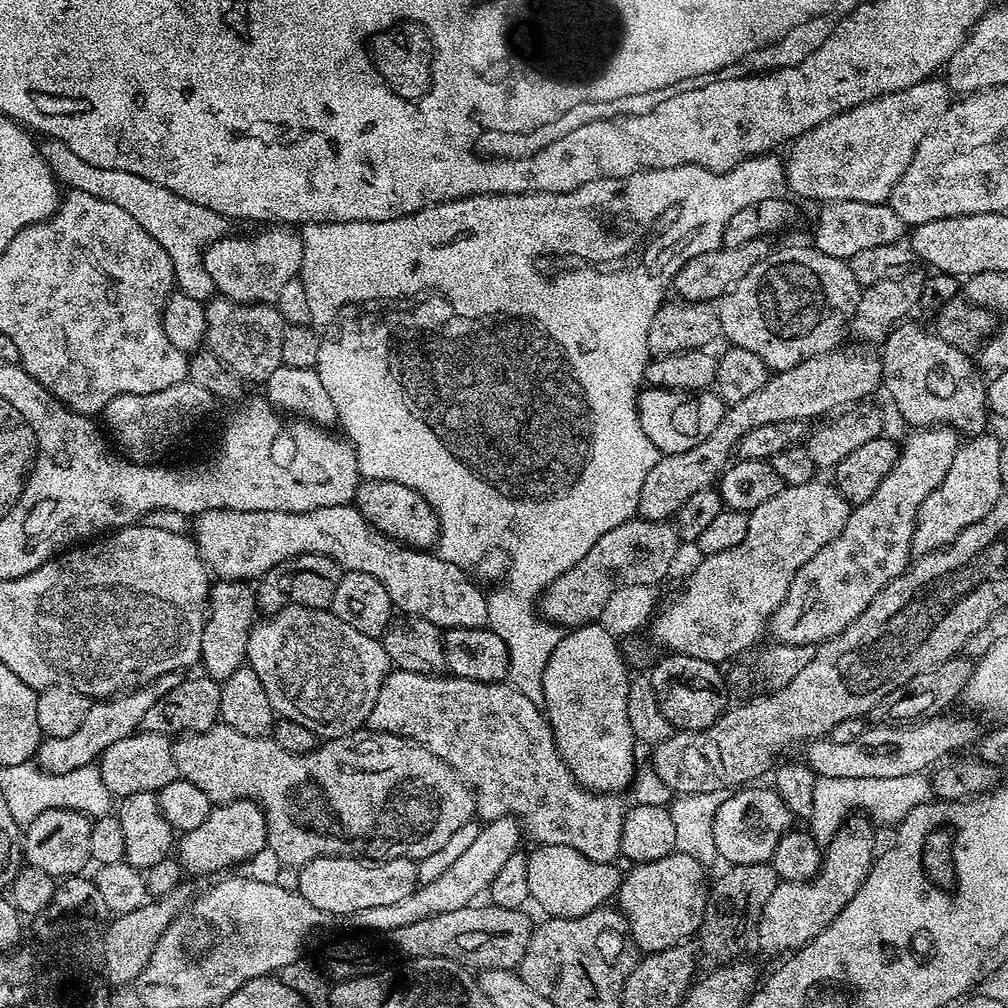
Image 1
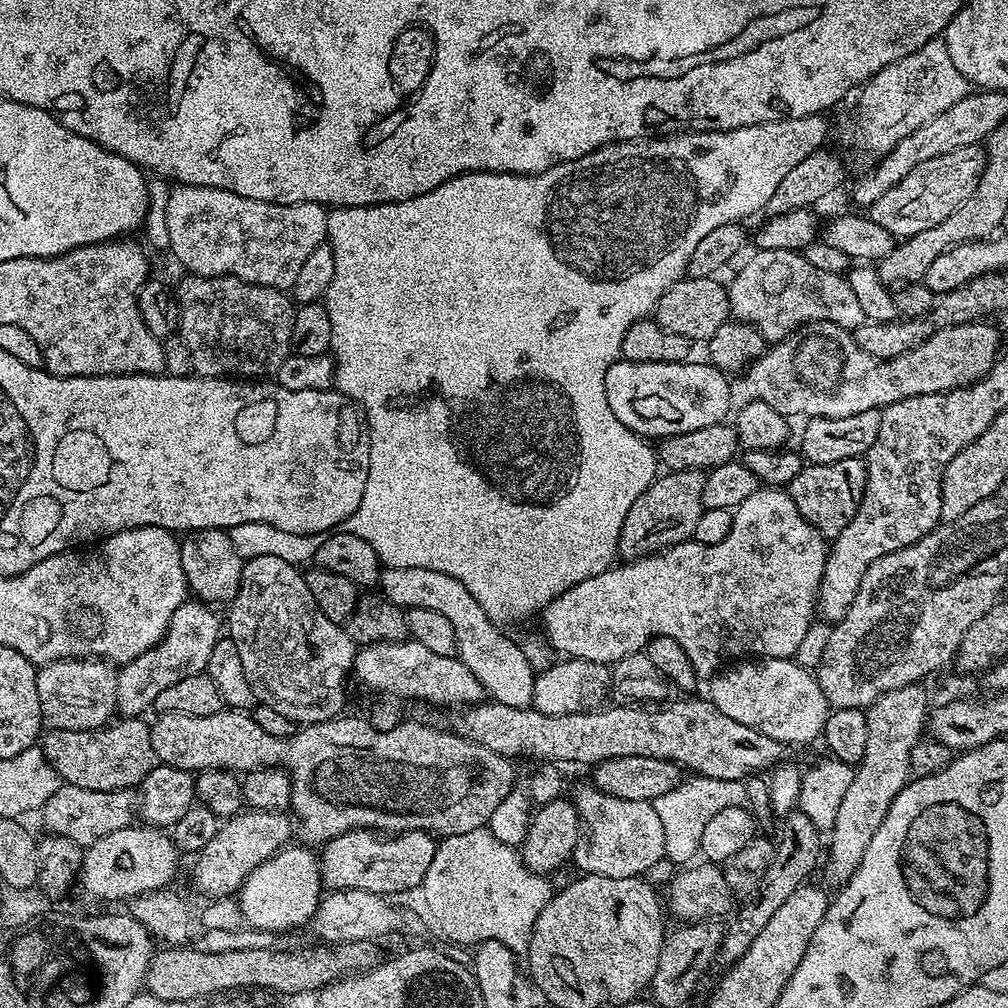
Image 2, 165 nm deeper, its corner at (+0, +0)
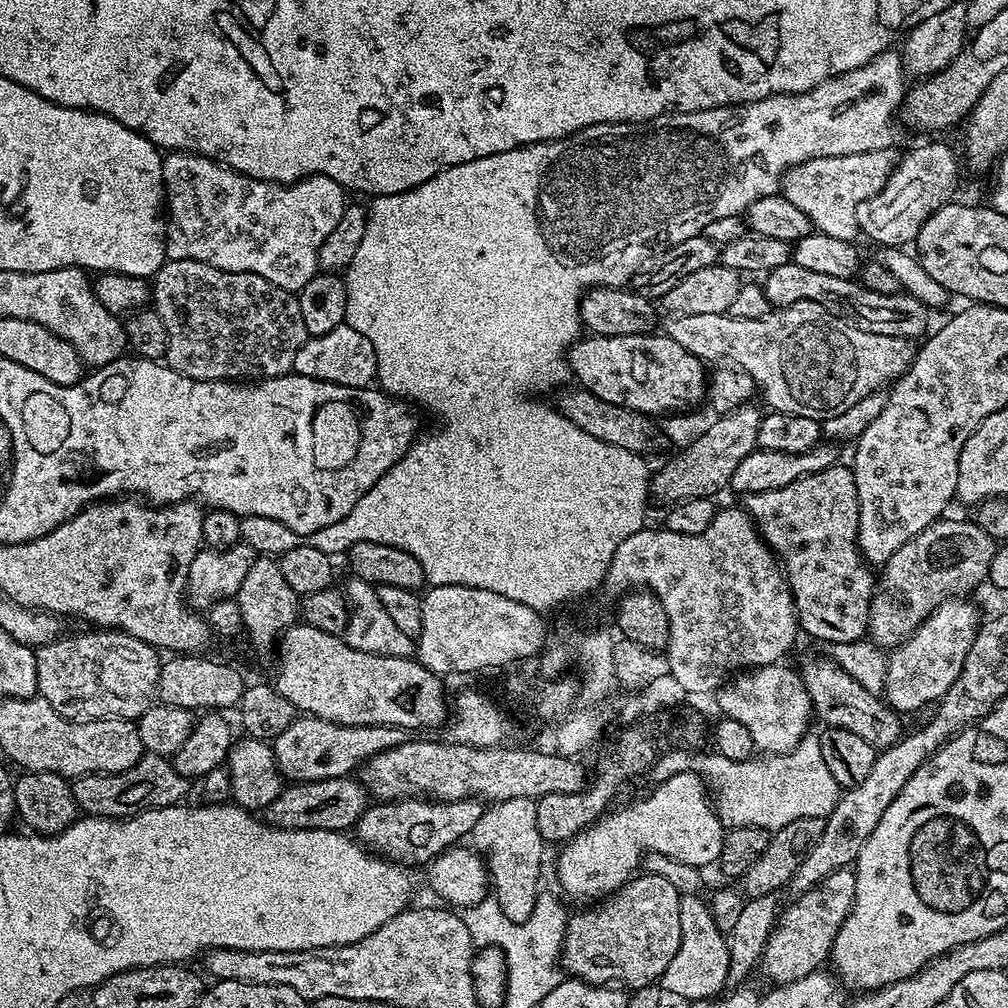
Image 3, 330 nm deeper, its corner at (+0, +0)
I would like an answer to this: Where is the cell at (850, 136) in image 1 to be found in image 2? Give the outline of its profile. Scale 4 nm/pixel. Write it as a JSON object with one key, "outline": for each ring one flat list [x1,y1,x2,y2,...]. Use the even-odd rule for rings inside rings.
{"outline":[[943,39,926,42,914,54,906,54,906,58,898,58,898,62,878,70,859,89,855,97,856,144,872,158,885,156,906,134,914,134,918,126,926,126,930,118,938,118,942,110,950,110,954,102,962,102,969,91,968,79,954,66]]}

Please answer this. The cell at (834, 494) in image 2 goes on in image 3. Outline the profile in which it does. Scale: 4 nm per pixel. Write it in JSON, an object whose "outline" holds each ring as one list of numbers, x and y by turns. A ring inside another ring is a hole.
{"outline":[[837,462,816,474,806,474,782,490,766,490,744,496,743,507,756,524,761,538,776,553,796,603,796,618,801,633,824,640,827,645,865,639,872,594,878,587,877,577,869,567,856,541,858,534,858,490,851,467]]}

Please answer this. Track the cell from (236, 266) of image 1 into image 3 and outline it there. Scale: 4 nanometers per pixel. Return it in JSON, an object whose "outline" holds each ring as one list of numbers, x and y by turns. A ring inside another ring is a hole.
{"outline":[[169,151,162,166,166,193,166,257,197,260,231,272,249,272,296,294,318,275,318,250,338,226,346,207,346,189,334,178,305,176,294,184,271,184,218,164,209,156]]}

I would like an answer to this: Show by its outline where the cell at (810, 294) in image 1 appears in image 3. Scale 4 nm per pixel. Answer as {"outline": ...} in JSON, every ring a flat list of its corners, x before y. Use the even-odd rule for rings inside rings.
{"outline":[[793,262,778,266,777,269,767,273,763,277,762,287,766,298,773,306,787,306,799,300,819,300,828,306,845,304,856,315,854,317,856,327,870,334,917,338,916,336,923,337,929,331,930,309,916,298,908,296,903,290,894,294,874,294,874,290,864,287,855,279,830,277,817,271,806,270,805,267]]}

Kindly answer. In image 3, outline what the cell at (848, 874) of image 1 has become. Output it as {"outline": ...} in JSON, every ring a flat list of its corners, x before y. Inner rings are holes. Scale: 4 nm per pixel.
{"outline":[[968,598,943,600,914,630,909,640,897,644,888,656,883,699,896,713,916,712,927,700,939,702,962,674,962,662,974,646,982,615]]}

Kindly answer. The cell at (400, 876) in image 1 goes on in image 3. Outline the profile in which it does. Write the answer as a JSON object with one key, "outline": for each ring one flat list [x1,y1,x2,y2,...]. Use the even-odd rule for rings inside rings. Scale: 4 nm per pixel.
{"outline":[[417,798,415,800,390,800,373,803,364,811,354,825,355,839,375,855,383,856,386,860,394,860,397,864,413,866,435,861,437,856,449,848,457,847,463,838,471,837,478,818,482,818,485,805,478,800,429,800]]}

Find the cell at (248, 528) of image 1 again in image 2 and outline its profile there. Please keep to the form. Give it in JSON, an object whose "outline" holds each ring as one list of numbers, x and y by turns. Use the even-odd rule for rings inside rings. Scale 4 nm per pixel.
{"outline":[[385,567,380,574,379,587,382,595,400,608,438,610,438,614,446,614,446,618,450,618,450,626,454,626,458,658,467,666,470,674,478,678,485,693,495,703,515,708,531,705,536,672,525,649,520,644,516,645,504,633,507,631,502,630,501,625,492,623,486,610,478,606,474,594,470,594,470,590,466,590,458,578,450,578,450,574,438,574,438,570]]}

